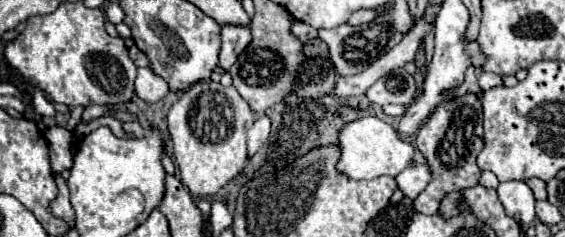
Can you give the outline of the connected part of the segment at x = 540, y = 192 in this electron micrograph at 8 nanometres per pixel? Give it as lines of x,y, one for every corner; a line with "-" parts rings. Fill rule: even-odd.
528,178
524,182
530,186
530,190
534,192
536,200
544,200
546,198
546,184
540,178

